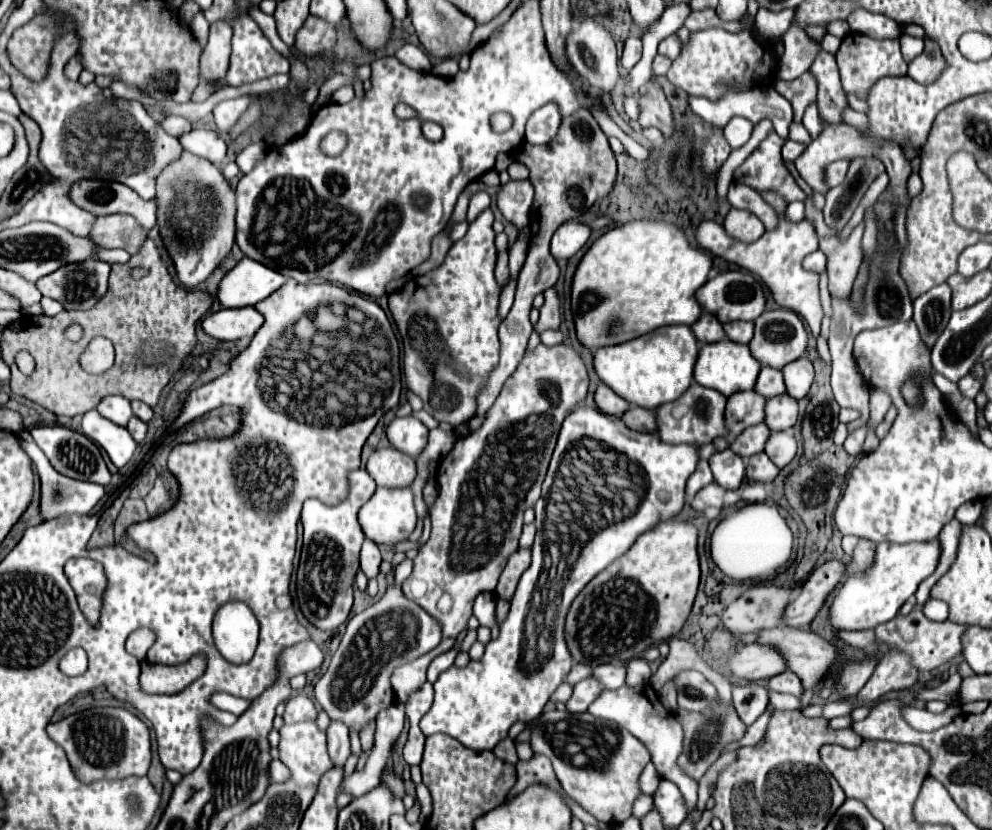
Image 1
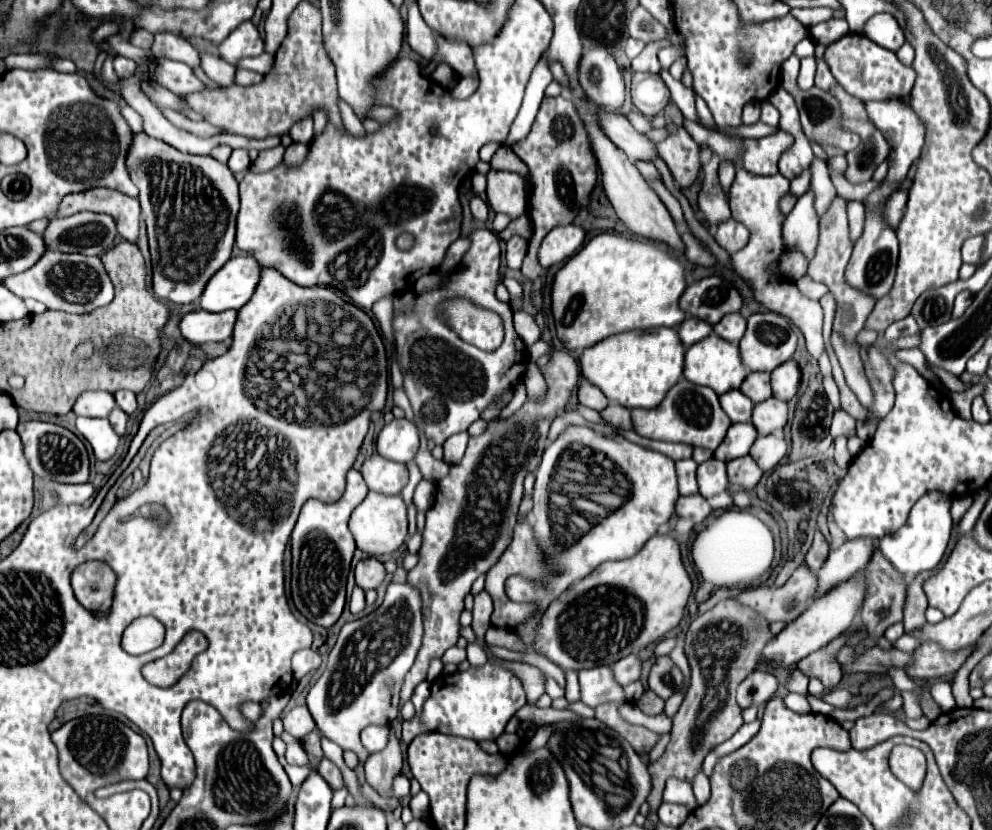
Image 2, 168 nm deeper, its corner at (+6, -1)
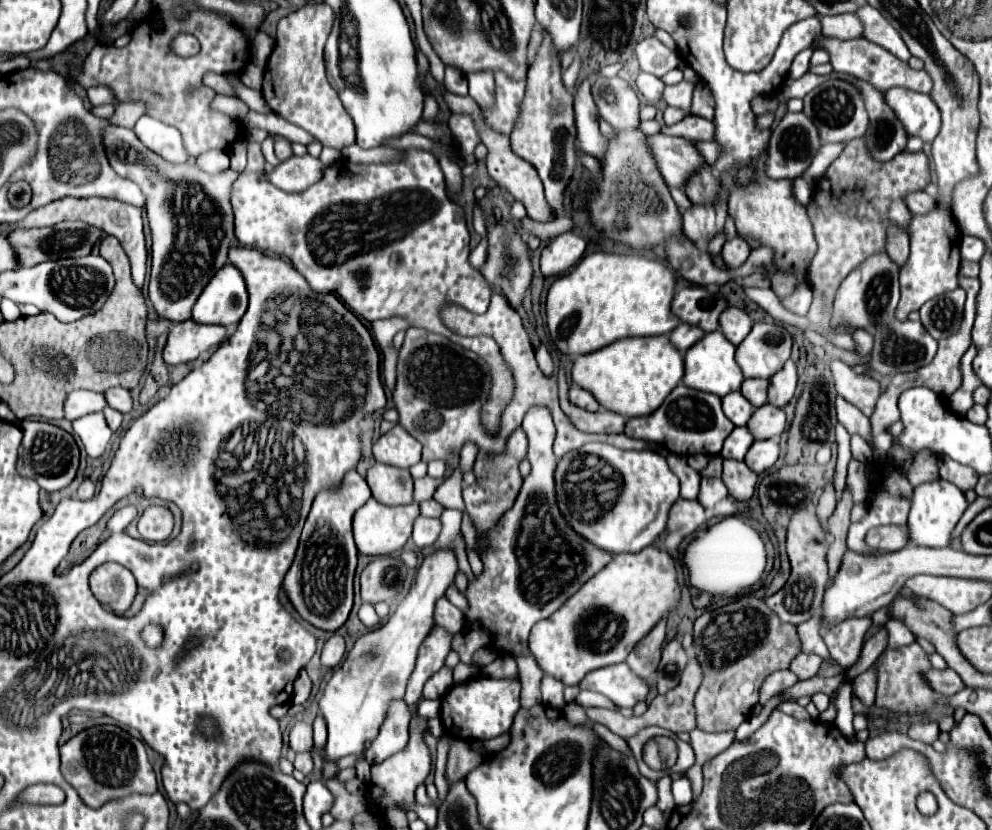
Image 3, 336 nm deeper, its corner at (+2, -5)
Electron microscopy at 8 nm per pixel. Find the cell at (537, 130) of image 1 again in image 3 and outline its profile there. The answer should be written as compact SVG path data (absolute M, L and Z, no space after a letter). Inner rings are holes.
M580 58L574 60L574 62L570 64L570 68L562 74L562 82L564 82L564 86L566 86L568 90L574 90L576 80L578 80L578 74L580 74Z

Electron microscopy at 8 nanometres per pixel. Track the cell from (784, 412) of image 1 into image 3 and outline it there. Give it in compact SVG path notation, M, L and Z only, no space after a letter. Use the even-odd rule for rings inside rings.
M764 404L756 408L752 414L752 420L748 422L748 430L756 440L766 440L780 436L786 428L786 414L782 408L776 408L772 404Z

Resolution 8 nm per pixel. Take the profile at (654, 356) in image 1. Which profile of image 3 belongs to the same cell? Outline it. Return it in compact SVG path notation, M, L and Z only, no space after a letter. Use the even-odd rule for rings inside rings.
M636 336L616 340L596 352L578 356L572 366L572 380L592 392L598 402L624 418L652 414L684 376L684 358L668 336Z

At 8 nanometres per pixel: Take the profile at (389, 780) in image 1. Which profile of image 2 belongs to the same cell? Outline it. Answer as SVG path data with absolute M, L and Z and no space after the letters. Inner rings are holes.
M392 730L392 740L388 740L388 748L384 748L380 752L372 752L368 756L368 760L364 764L366 782L382 798L390 798L390 786L392 786L392 780L400 774L402 760L404 760L402 742L394 730Z

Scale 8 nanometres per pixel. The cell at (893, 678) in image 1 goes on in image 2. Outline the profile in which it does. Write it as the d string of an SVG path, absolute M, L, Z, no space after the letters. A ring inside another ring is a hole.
M926 640L912 656L914 656L914 662L912 666L908 668L908 676L910 678L916 678L916 680L930 680L930 678L944 678L944 676L950 676L950 674L956 674L958 668L966 662L966 658L974 652L974 644L972 648L968 648L968 652L940 652L940 646L938 644L932 644L932 640Z

